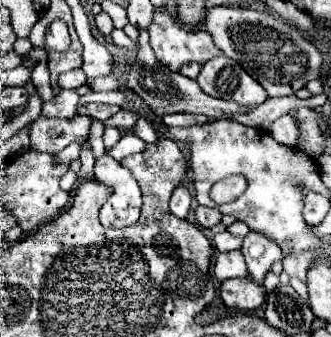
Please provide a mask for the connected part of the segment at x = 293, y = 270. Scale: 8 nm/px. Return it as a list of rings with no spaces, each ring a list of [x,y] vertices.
[[[300,252],[300,254],[292,254],[292,256],[286,256],[284,258],[284,272],[290,276],[290,278],[298,278],[302,282],[306,282],[306,266],[312,258],[312,252]]]

